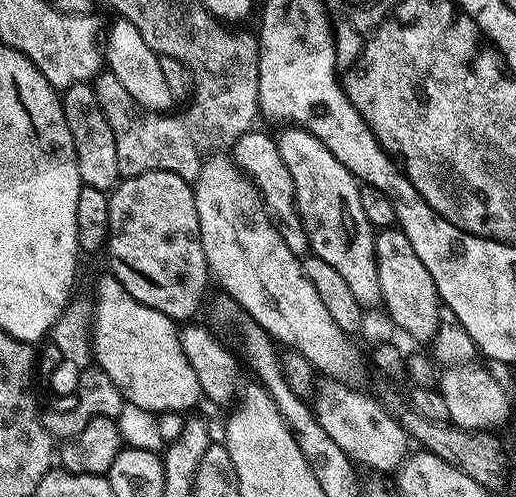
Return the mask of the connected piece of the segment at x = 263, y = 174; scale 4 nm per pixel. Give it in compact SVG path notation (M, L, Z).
M251 129L237 136L238 143L232 150L232 155L245 171L254 180L255 186L263 195L263 202L268 206L268 210L276 220L276 226L281 231L288 249L292 253L302 257L310 251L310 237L305 223L298 212L298 202L294 199L294 185L292 183L292 173L288 171L288 165L284 163L284 157L280 157L280 149L273 138L269 139L264 132L258 129Z

